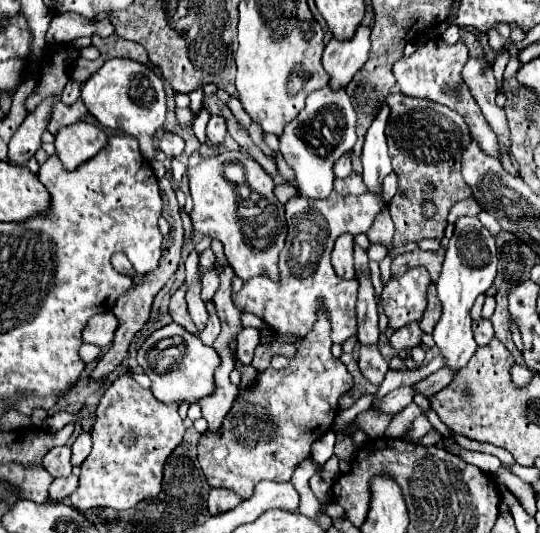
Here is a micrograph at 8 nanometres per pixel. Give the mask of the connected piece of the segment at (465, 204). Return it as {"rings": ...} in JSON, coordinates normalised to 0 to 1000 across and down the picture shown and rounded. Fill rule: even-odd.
{"rings":[[[876,371],[850,375],[850,379],[839,383],[839,390],[835,390],[831,405],[828,405],[828,417],[841,420],[850,405],[883,405],[887,398],[891,398],[891,386],[883,383],[883,375],[876,375]]]}

